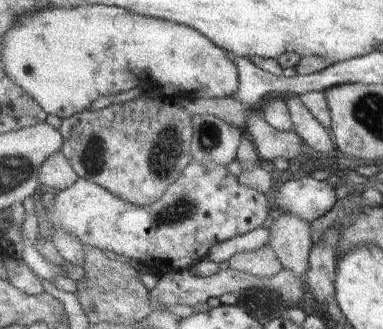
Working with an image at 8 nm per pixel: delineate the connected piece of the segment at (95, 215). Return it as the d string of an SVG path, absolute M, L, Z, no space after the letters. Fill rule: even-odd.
M195 159L184 168L163 197L148 207L128 203L84 178L80 178L72 187L58 191L54 199L53 206L46 209L51 228L64 228L86 246L113 251L115 255L134 259L147 269L160 270L163 274L198 265L207 257L212 246L262 228L268 219L268 197L263 192L246 187L230 173L227 166L218 166L217 163L201 164Z

